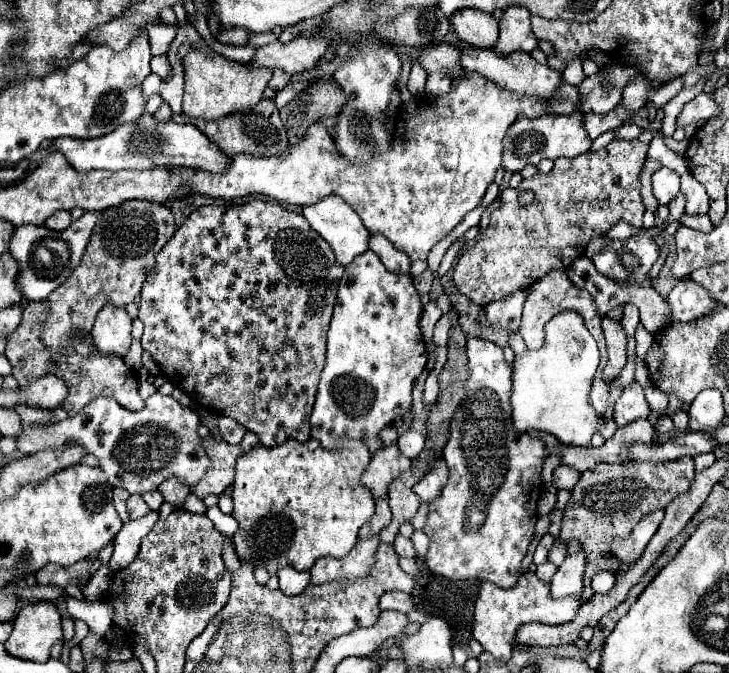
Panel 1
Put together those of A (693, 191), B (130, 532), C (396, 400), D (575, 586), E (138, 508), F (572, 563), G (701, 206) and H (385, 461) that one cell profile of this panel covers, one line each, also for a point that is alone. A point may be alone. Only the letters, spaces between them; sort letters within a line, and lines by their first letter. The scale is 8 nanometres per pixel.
A G
B
C
D F
E
H

